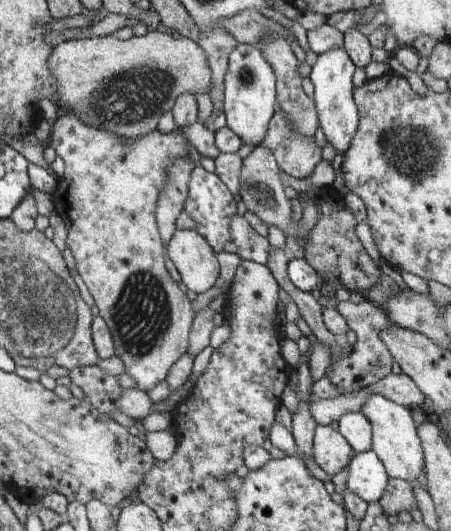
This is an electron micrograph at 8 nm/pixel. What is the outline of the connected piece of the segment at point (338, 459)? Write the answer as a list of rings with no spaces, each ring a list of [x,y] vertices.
[[[318,425],[312,447],[313,460],[324,470],[334,476],[350,463],[353,448],[347,437],[330,425]]]

